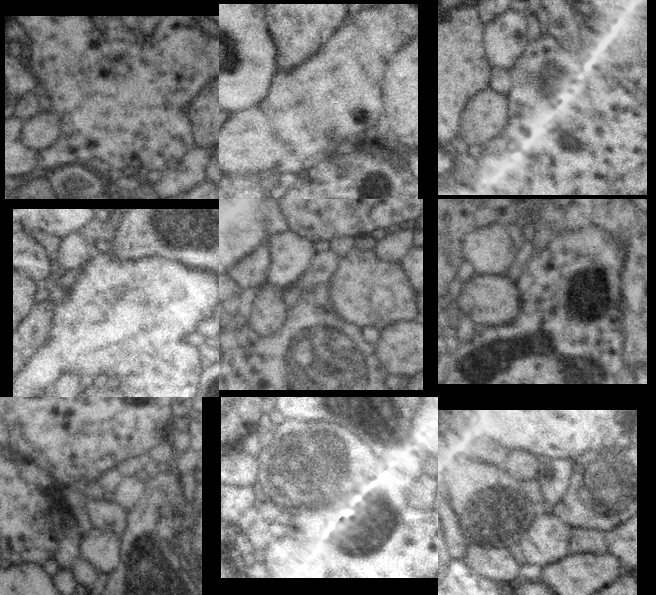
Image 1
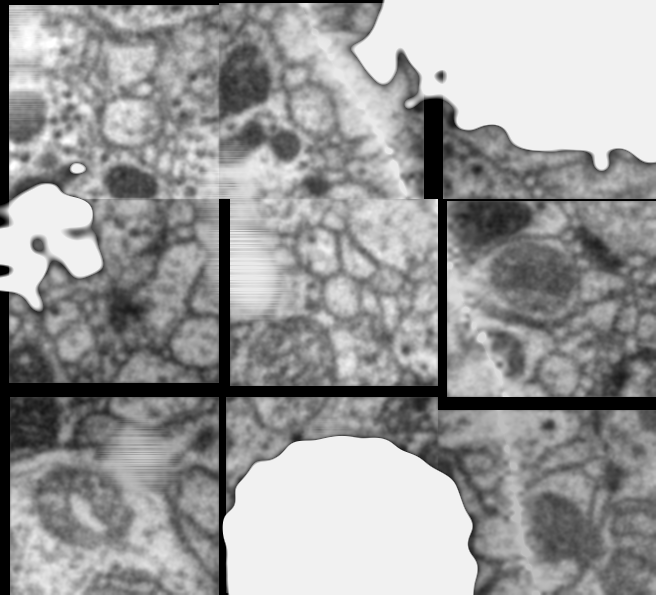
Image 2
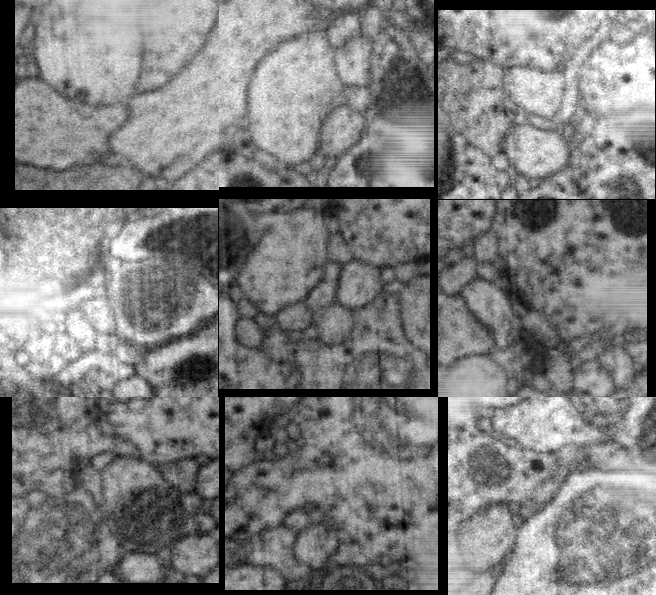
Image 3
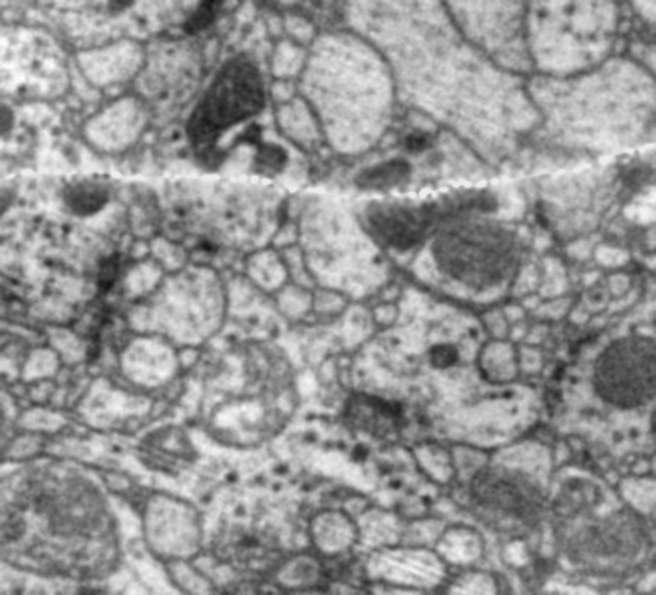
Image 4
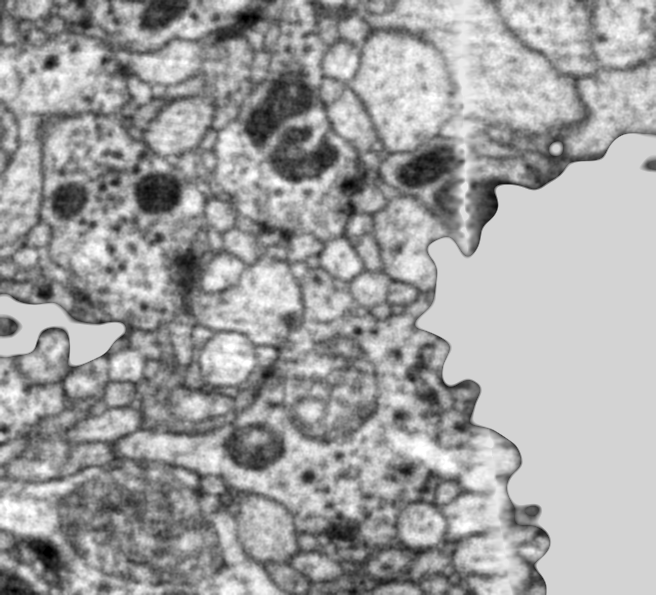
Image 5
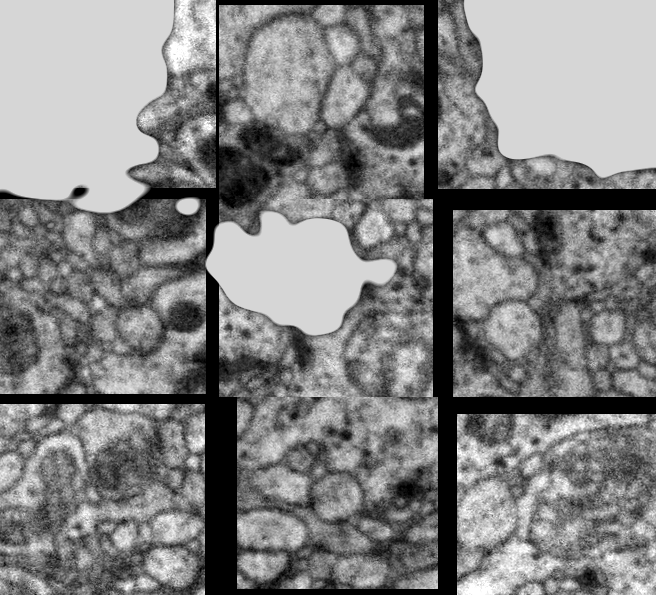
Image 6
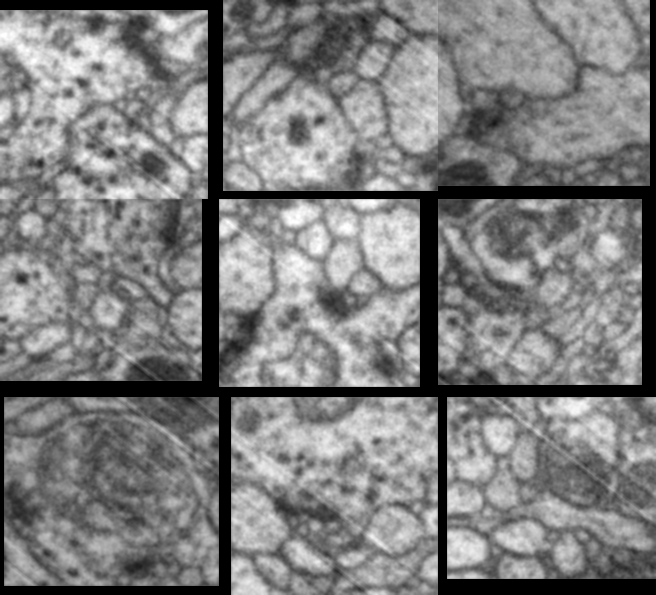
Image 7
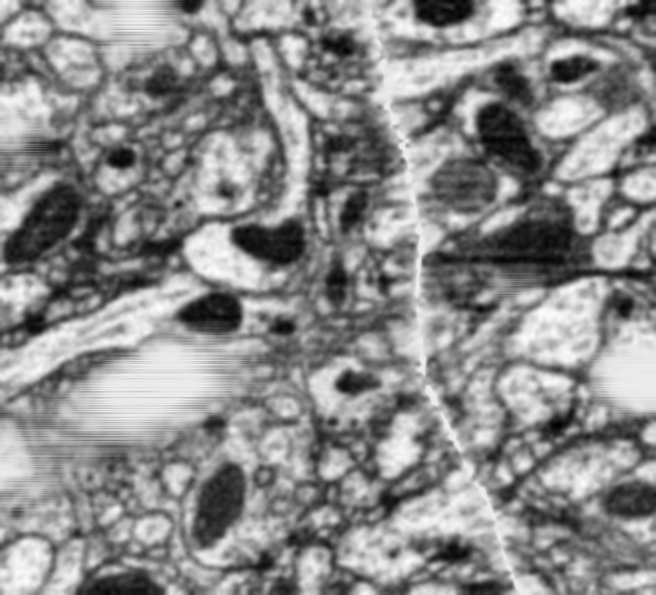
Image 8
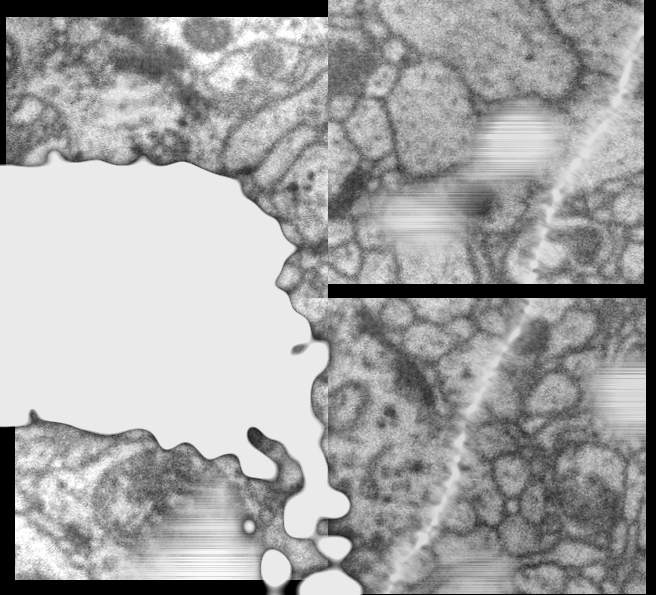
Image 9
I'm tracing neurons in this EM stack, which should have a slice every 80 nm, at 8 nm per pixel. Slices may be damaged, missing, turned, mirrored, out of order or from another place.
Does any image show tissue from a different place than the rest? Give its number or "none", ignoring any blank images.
8

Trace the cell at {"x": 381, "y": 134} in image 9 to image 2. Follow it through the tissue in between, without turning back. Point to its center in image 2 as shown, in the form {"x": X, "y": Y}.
{"x": 312, "y": 112}

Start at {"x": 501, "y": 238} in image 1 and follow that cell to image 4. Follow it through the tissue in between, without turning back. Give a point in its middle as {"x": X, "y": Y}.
{"x": 116, "y": 62}

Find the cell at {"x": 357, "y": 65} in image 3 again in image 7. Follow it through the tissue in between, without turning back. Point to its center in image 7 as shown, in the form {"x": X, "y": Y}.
{"x": 372, "y": 60}

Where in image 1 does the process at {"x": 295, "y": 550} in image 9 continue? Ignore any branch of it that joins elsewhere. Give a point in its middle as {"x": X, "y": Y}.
{"x": 215, "y": 109}

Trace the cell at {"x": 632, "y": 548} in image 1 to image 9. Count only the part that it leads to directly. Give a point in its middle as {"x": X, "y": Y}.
{"x": 451, "y": 550}

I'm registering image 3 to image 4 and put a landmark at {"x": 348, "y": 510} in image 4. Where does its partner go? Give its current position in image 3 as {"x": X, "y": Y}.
{"x": 302, "y": 528}

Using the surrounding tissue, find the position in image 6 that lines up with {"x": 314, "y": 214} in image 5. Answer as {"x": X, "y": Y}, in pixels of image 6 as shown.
{"x": 384, "y": 186}

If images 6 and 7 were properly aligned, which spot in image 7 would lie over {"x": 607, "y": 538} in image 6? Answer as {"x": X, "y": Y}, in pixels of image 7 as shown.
{"x": 119, "y": 524}

